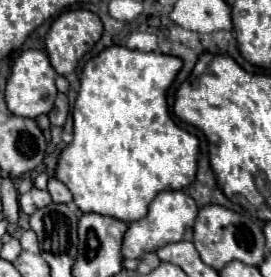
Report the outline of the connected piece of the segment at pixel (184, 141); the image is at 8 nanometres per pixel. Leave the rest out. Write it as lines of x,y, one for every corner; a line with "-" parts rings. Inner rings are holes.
112,45
92,57
82,71
80,91
74,103
74,141
58,159
56,179
74,195
74,203
84,213
102,213
120,221
138,221
146,215
150,201
164,189
184,189
196,177
196,157
200,141
196,135
182,131
170,117
166,93
182,69
182,59
164,53
132,51

